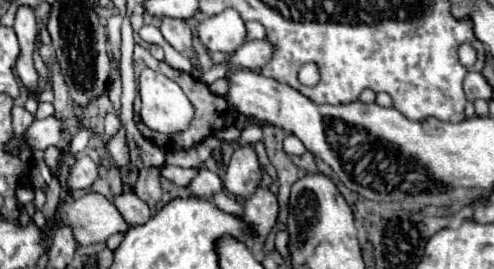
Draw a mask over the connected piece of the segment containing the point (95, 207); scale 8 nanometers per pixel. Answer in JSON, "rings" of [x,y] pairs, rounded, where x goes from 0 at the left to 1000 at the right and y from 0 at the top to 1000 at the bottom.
{"rings":[[[178,714],[174,729],[130,758],[117,825],[146,840],[158,907],[215,900],[219,877],[263,848],[239,773],[198,714]]]}

